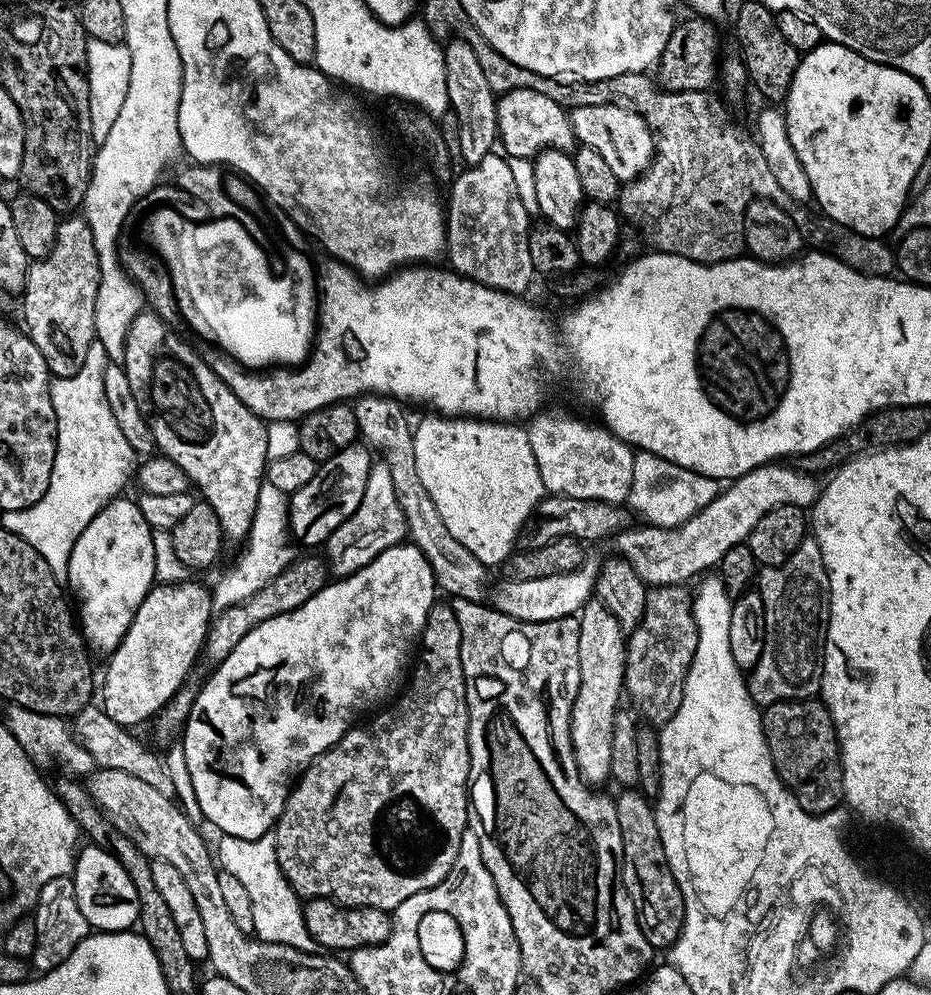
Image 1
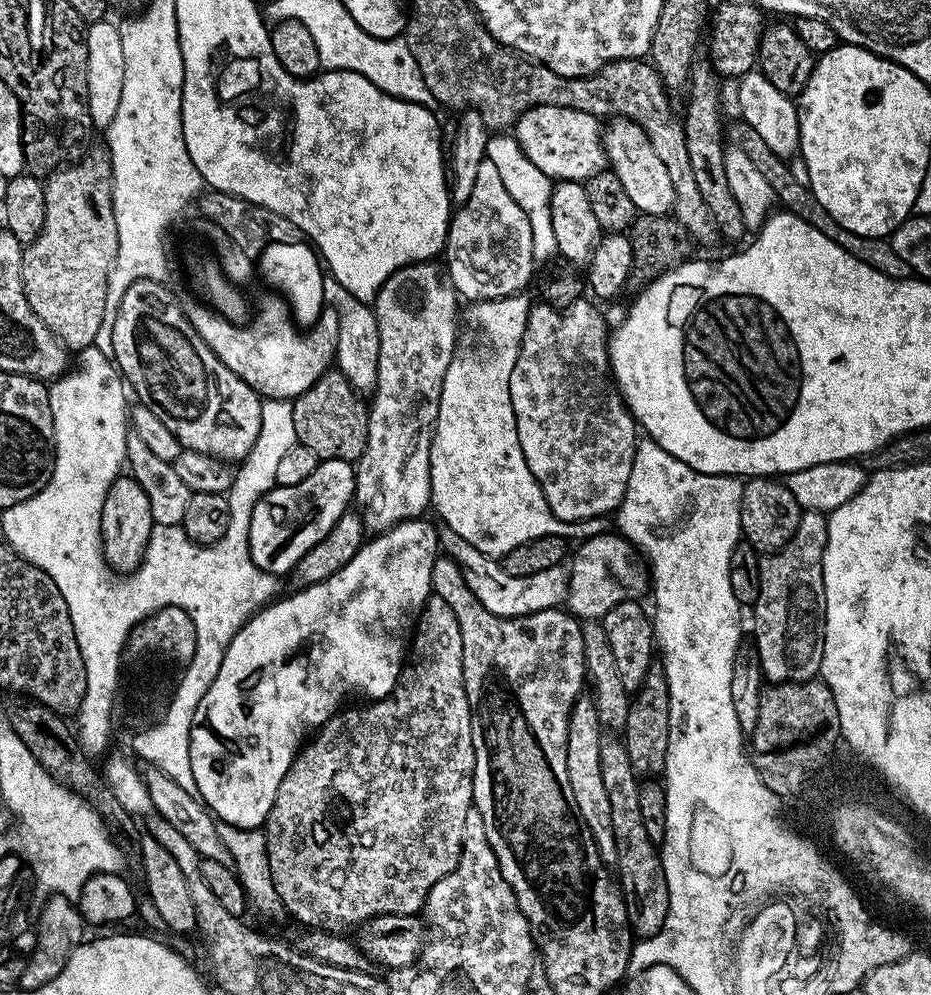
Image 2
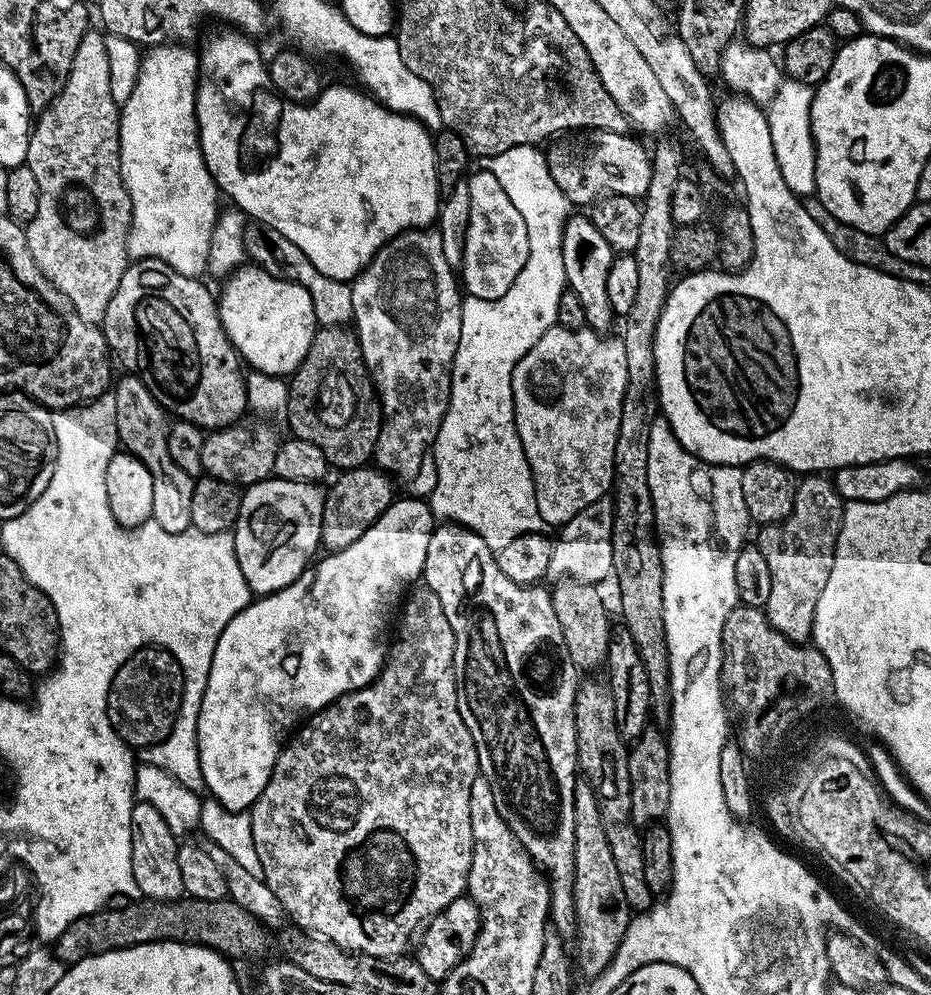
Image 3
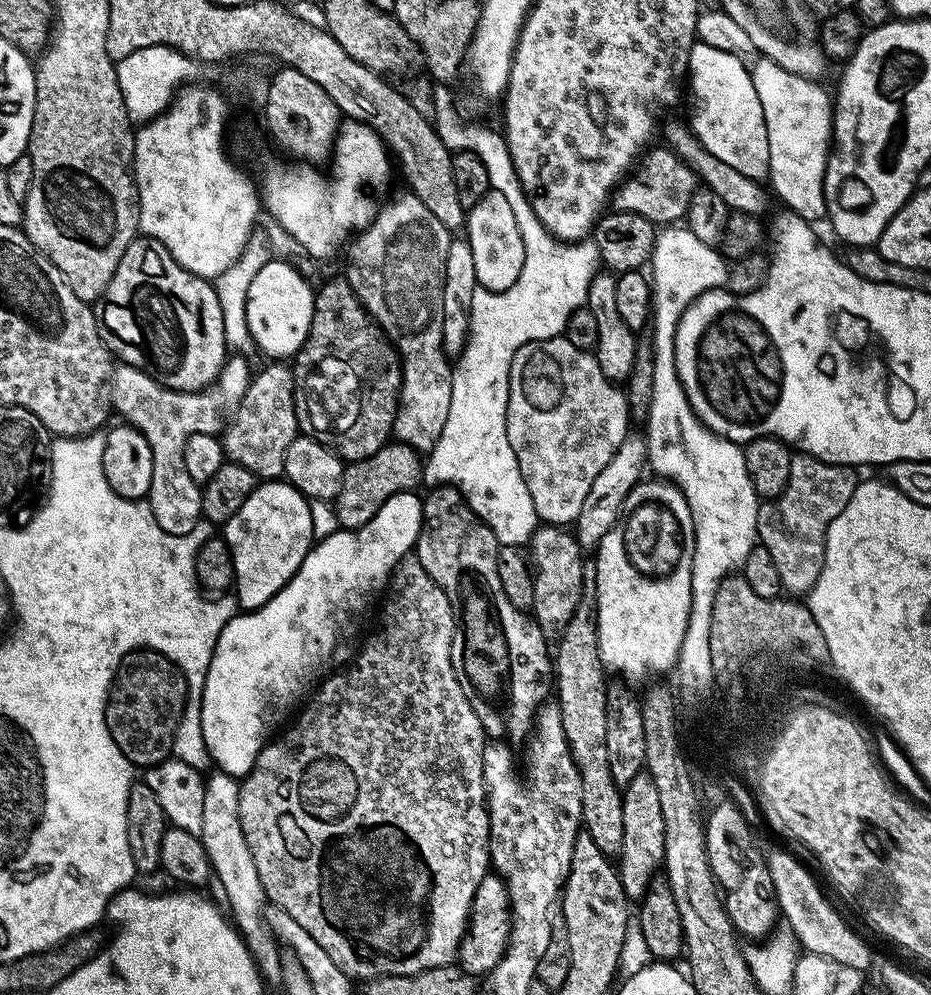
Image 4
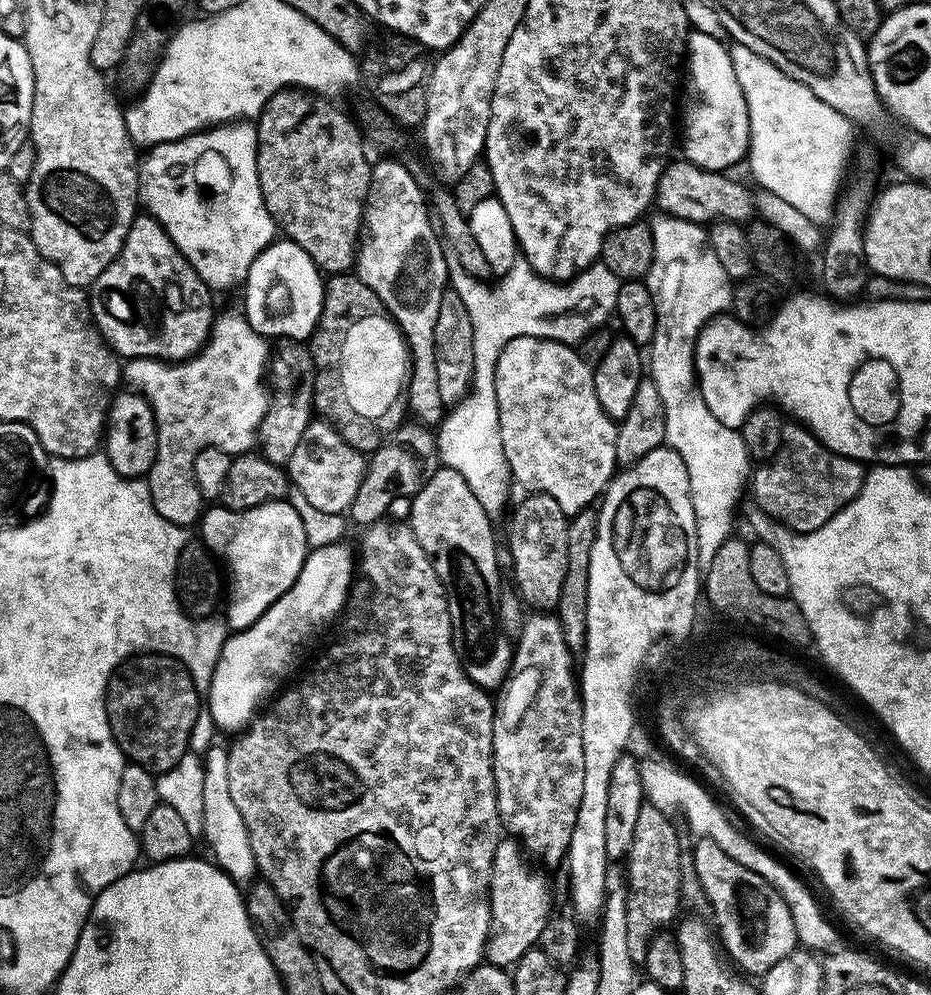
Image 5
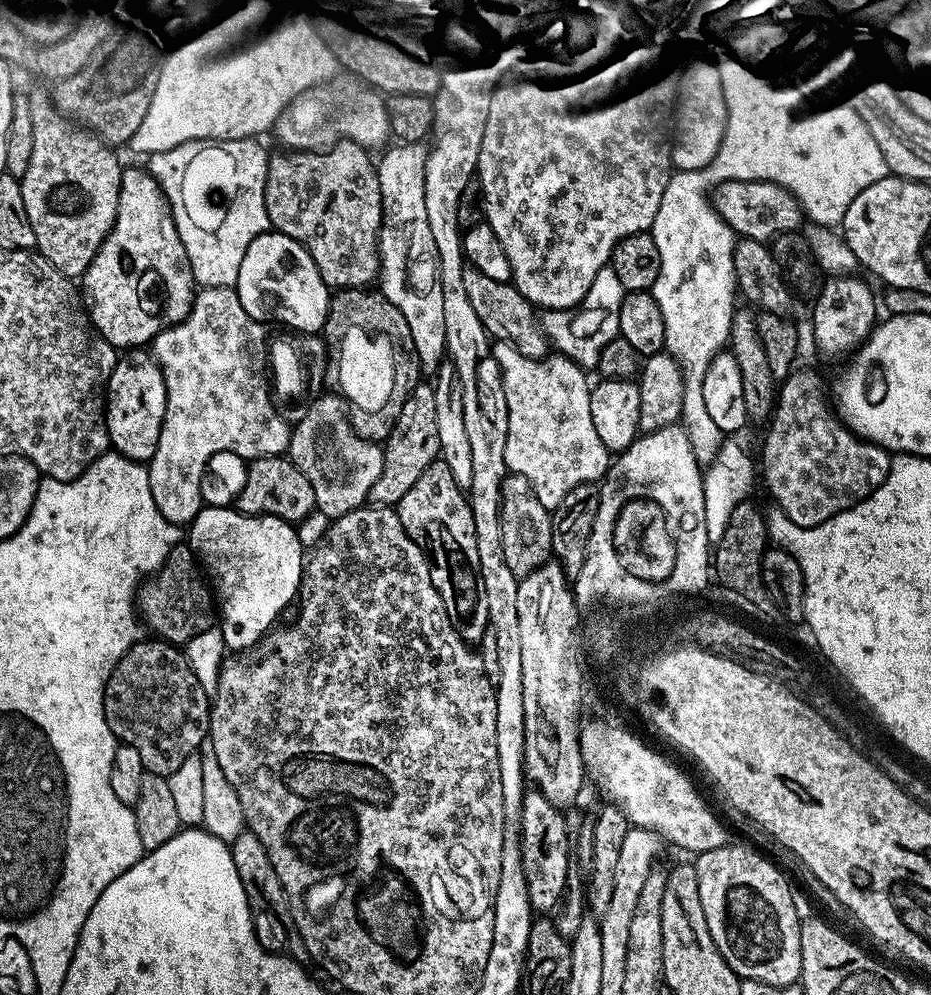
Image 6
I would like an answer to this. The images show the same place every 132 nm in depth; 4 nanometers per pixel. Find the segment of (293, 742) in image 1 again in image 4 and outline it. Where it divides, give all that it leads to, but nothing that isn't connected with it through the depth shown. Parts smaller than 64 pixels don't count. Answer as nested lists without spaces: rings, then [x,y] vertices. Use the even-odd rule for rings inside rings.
[[[415,491],[394,494],[394,498],[390,498],[386,502],[386,506],[382,506],[382,510],[378,510],[378,514],[374,514],[374,518],[370,518],[370,522],[366,522],[366,526],[351,530],[335,530],[336,532],[330,533],[325,540],[317,539],[312,547],[309,548],[306,558],[300,564],[299,570],[288,579],[286,587],[278,590],[278,594],[274,594],[274,598],[266,601],[261,608],[241,611],[233,616],[230,622],[226,622],[226,626],[214,646],[214,654],[210,662],[209,673],[206,674],[201,700],[202,734],[205,736],[205,746],[209,750],[211,763],[219,771],[225,772],[227,776],[235,776],[237,778],[247,776],[249,770],[254,766],[258,754],[264,749],[265,744],[273,739],[277,729],[297,711],[298,705],[313,691],[314,686],[319,685],[337,666],[344,666],[349,663],[350,657],[354,652],[354,648],[351,648],[352,639],[355,638],[356,631],[360,628],[360,620],[356,617],[356,612],[362,611],[376,594],[378,596],[384,589],[387,589],[392,579],[393,569],[399,566],[404,561],[405,556],[415,549],[416,540],[420,536],[420,527],[424,524],[424,502],[419,495],[417,497],[416,495]]]

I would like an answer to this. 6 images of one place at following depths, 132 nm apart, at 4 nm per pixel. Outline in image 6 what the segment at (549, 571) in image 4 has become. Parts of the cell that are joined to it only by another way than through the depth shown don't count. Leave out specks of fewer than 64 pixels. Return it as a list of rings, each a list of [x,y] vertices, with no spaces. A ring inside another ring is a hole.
[[[515,474],[505,475],[500,491],[500,521],[502,522],[502,550],[506,553],[506,566],[518,578],[528,576],[553,559],[552,518],[549,509],[538,502],[530,482]]]

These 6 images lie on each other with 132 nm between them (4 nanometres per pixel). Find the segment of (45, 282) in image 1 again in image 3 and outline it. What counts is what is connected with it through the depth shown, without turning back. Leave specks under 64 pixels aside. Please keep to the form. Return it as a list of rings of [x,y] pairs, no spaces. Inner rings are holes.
[[[95,30],[84,33],[82,42],[78,42],[78,50],[74,54],[74,62],[68,71],[66,82],[62,90],[54,97],[52,103],[35,117],[34,123],[30,128],[28,138],[28,158],[27,166],[34,170],[34,178],[38,178],[38,214],[26,226],[28,237],[28,249],[38,266],[38,270],[44,279],[49,280],[56,289],[74,306],[78,318],[82,318],[88,324],[99,325],[106,314],[106,306],[110,306],[110,298],[118,290],[118,282],[122,282],[122,274],[128,269],[130,257],[128,255],[128,231],[132,229],[132,203],[130,194],[124,185],[124,179],[120,173],[120,109],[121,105],[114,102],[114,94],[110,94],[110,58],[106,54],[104,45],[105,37],[99,36]]]

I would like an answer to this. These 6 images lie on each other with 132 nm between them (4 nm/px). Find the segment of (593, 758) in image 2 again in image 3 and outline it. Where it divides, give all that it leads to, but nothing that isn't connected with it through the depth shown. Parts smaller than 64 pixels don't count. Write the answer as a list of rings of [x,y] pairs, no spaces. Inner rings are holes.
[[[577,779],[574,790],[574,902],[576,903],[576,952],[574,948],[574,964],[585,978],[593,978],[602,974],[606,966],[614,958],[618,946],[628,929],[633,913],[626,902],[626,894],[622,894],[622,878],[618,878],[618,865],[614,863],[614,850],[610,850],[610,842],[606,838],[606,829],[602,826],[602,814],[598,810],[595,787],[587,779]]]

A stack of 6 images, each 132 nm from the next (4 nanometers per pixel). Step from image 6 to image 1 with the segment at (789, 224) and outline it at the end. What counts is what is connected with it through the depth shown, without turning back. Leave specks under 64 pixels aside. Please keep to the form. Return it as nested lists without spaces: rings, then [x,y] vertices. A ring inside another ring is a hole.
[[[523,88],[503,93],[496,101],[498,144],[505,157],[513,156],[527,160],[534,158],[545,148],[557,148],[571,153],[577,147],[571,118],[565,105],[556,96],[547,96],[538,90]]]

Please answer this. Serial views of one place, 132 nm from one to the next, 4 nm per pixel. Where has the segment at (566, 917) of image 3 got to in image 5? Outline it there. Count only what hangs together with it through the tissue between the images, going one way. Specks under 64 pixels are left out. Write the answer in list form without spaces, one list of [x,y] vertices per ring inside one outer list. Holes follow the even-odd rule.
[[[437,467],[435,474],[425,480],[424,485],[411,497],[412,512],[408,515],[414,538],[422,546],[424,553],[432,560],[434,570],[448,595],[448,609],[452,623],[452,641],[464,672],[479,688],[499,689],[512,666],[514,644],[500,626],[498,612],[494,605],[502,591],[500,585],[500,564],[496,561],[496,538],[492,534],[493,519],[488,511],[474,498],[474,490],[466,486],[466,478],[458,470]]]

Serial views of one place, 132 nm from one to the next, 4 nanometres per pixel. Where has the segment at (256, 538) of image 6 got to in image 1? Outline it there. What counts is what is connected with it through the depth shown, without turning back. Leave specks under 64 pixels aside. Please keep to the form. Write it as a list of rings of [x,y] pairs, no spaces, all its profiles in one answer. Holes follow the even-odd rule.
[[[363,443],[352,444],[346,450],[334,454],[334,458],[323,461],[317,467],[314,478],[310,478],[302,490],[291,493],[288,502],[288,530],[297,545],[323,545],[331,532],[338,530],[338,526],[342,526],[342,522],[346,522],[346,518],[358,510],[362,494],[366,494],[366,478],[370,478],[374,463],[371,454]]]

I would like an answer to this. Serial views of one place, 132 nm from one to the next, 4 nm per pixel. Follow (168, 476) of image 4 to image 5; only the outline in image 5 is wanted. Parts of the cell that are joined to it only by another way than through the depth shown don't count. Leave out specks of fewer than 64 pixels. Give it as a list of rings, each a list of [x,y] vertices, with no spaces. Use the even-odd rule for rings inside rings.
[[[217,315],[212,322],[212,334],[207,344],[200,349],[195,355],[189,356],[187,360],[179,362],[169,362],[167,360],[151,360],[145,356],[133,356],[123,365],[122,376],[125,381],[129,380],[131,387],[140,395],[145,396],[148,404],[152,407],[152,413],[156,419],[156,457],[152,463],[152,469],[149,470],[146,477],[148,489],[152,495],[152,505],[154,510],[158,510],[158,514],[162,514],[162,518],[166,518],[166,522],[174,522],[181,526],[192,526],[199,521],[202,515],[202,497],[196,479],[194,478],[194,458],[198,458],[198,454],[207,448],[223,448],[229,454],[239,454],[241,452],[253,451],[254,445],[258,440],[260,423],[268,409],[269,393],[264,393],[264,367],[268,364],[268,344],[269,341],[265,337],[259,336],[258,333],[250,326],[250,322],[245,320],[243,315],[236,316],[220,316]]]

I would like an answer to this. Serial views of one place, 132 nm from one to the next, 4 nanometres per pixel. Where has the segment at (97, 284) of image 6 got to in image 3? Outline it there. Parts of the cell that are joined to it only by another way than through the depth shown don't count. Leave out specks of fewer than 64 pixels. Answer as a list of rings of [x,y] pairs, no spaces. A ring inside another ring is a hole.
[[[137,260],[129,263],[128,269],[122,274],[122,282],[118,282],[118,290],[114,298],[110,298],[110,306],[106,306],[106,314],[102,321],[102,331],[104,340],[108,344],[113,357],[120,356],[120,364],[124,367],[125,373],[136,376],[150,390],[150,394],[165,413],[171,414],[176,420],[188,420],[191,424],[197,424],[201,430],[215,430],[218,428],[228,428],[231,424],[237,423],[249,411],[248,399],[246,398],[246,386],[244,385],[246,376],[242,369],[242,361],[236,355],[235,346],[228,341],[228,335],[224,332],[224,327],[220,324],[218,304],[208,293],[208,288],[204,284],[199,284],[199,279],[191,276],[183,276],[166,266],[166,262],[161,260]]]

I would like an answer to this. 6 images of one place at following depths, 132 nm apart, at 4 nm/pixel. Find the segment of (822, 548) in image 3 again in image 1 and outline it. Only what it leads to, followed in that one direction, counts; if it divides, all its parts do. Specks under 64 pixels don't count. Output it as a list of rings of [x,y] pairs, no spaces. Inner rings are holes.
[[[811,534],[805,535],[804,540],[798,542],[798,550],[794,550],[794,554],[790,554],[790,558],[786,558],[786,562],[782,562],[773,568],[761,567],[758,572],[758,591],[762,598],[762,606],[766,606],[766,626],[768,627],[768,637],[764,639],[764,649],[762,650],[762,658],[758,658],[758,666],[751,669],[750,675],[746,680],[749,698],[758,706],[777,704],[778,702],[786,702],[787,700],[813,699],[813,697],[815,697],[820,691],[824,639],[828,636],[828,575],[826,574],[826,566],[822,562],[822,550],[818,546],[816,537]]]

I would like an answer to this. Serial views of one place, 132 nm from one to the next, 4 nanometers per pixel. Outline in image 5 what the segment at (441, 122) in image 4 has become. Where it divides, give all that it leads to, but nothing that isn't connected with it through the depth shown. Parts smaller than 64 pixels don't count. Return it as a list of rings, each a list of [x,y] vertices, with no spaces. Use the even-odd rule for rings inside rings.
[[[451,255],[448,256],[448,282],[451,291],[456,292],[458,298],[462,298],[462,306],[466,306],[470,314],[470,322],[474,326],[474,374],[472,375],[472,391],[463,396],[460,403],[455,405],[438,425],[438,431],[435,433],[436,454],[443,467],[458,470],[458,474],[466,478],[466,486],[474,490],[474,498],[482,502],[482,506],[488,511],[490,517],[496,518],[508,504],[508,484],[510,485],[510,473],[502,450],[502,434],[498,422],[498,398],[496,397],[498,354],[502,354],[506,342],[523,336],[556,340],[560,344],[569,346],[579,345],[580,341],[586,339],[596,328],[603,328],[609,323],[608,316],[610,320],[616,311],[616,299],[622,282],[603,262],[590,265],[584,272],[578,273],[567,282],[557,282],[548,280],[545,276],[539,276],[528,265],[527,260],[518,258],[514,266],[510,266],[508,273],[499,277],[496,283],[500,284],[491,288],[491,283],[466,274],[458,263],[458,258]]]

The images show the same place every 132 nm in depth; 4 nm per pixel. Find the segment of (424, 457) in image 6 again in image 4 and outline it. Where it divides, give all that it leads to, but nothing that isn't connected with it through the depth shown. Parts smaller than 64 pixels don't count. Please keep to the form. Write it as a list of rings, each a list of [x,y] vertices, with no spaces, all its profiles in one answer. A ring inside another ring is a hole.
[[[399,442],[385,444],[365,460],[351,461],[345,467],[342,486],[334,501],[336,520],[340,523],[337,525],[344,530],[366,526],[366,522],[370,522],[370,518],[374,518],[374,514],[378,514],[378,510],[382,510],[382,506],[386,506],[390,498],[394,498],[394,494],[419,489],[423,478],[421,453]]]

